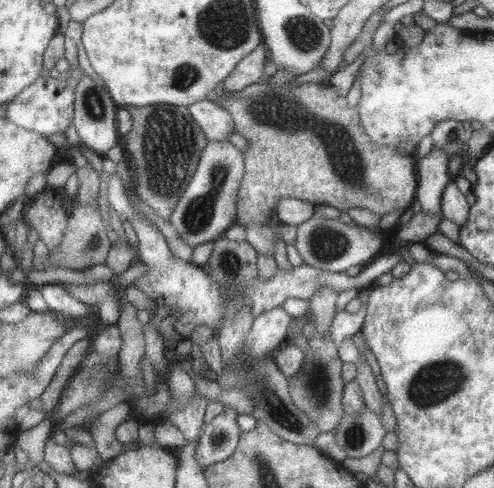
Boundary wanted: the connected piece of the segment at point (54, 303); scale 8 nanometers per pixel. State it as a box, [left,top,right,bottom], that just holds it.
[39,284,92,318]

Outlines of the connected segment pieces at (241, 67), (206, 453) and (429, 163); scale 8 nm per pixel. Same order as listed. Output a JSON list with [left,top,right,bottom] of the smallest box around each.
[[220,43,268,92],[195,405,241,470],[415,145,453,214]]

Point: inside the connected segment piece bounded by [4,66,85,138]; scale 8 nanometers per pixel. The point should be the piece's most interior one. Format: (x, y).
(46, 107)

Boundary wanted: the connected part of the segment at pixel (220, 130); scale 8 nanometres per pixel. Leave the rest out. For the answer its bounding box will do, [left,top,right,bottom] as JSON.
[187,98,236,141]

